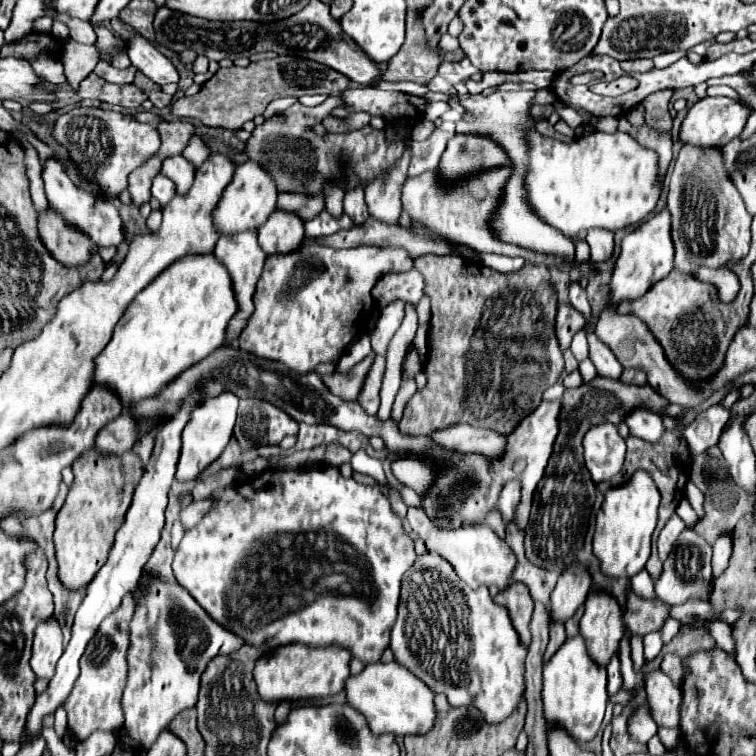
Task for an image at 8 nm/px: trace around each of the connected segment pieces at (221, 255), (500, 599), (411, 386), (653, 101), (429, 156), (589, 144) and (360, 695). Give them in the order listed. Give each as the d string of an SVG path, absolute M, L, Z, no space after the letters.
M248 230L248 232L230 234L230 236L220 236L220 240L216 242L216 248L214 248L214 256L218 258L218 262L222 262L228 268L228 274L232 278L232 290L234 290L234 296L236 296L236 302L238 302L238 312L234 314L234 318L228 322L228 328L226 328L226 342L232 342L234 338L240 336L240 332L244 330L244 326L248 324L248 320L254 312L252 294L254 294L256 282L260 278L262 266L266 262L266 254L258 246L256 232Z
M512 582L504 592L500 592L494 598L496 604L504 606L510 612L512 624L520 636L520 640L526 640L526 644L530 642L530 630L528 630L528 622L532 616L532 596L526 584L522 582Z
M402 380L402 386L400 386L398 396L396 396L396 400L394 400L394 408L392 408L391 411L391 417L394 418L394 420L400 420L400 418L402 418L404 406L406 406L408 398L410 398L414 392L416 392L414 380Z
M660 90L644 98L642 106L646 108L646 126L656 128L660 132L668 132L672 128L672 118L668 114L668 104L672 100L672 90Z
M442 122L426 140L422 142L410 142L412 148L412 158L408 166L410 176L418 176L426 170L432 170L438 166L442 152L446 150L448 140L456 134L456 124L454 122Z
M526 130L526 144L528 144L528 170L524 176L524 188L526 188L526 200L532 208L532 212L542 218L542 222L554 226L556 230L562 230L568 238L576 238L578 234L584 234L590 228L608 228L608 230L620 230L626 226L632 226L640 222L648 212L654 210L662 184L658 182L658 154L654 150L648 150L640 146L630 134L626 132L594 132L584 134L578 140L566 144L556 138L542 136L538 130Z
M398 662L368 664L360 674L346 680L344 692L346 704L366 718L372 734L424 734L434 724L434 692Z

